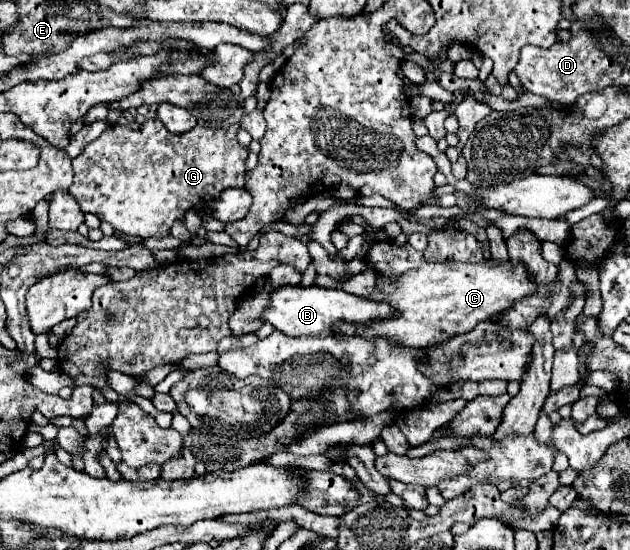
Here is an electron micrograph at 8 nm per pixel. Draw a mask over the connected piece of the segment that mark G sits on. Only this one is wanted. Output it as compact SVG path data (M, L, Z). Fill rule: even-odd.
M157 118L141 124L139 130L115 124L97 140L89 142L77 158L73 158L75 178L69 194L77 200L83 212L95 214L99 220L109 222L123 234L139 238L169 236L173 222L183 220L191 208L207 206L225 188L243 188L245 160L249 152L237 142L239 130L241 124L231 124L229 128L195 126L183 134L171 134Z

